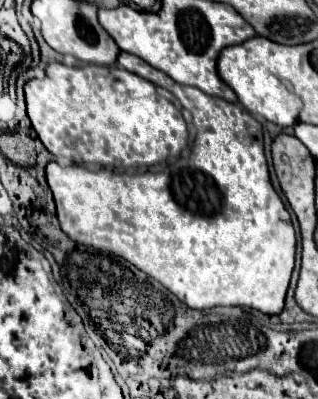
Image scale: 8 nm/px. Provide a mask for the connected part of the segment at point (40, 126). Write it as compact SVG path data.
M52 62L46 78L28 80L24 92L28 116L46 150L74 164L152 166L188 146L188 128L178 108L160 96L152 82L116 66L70 68Z

